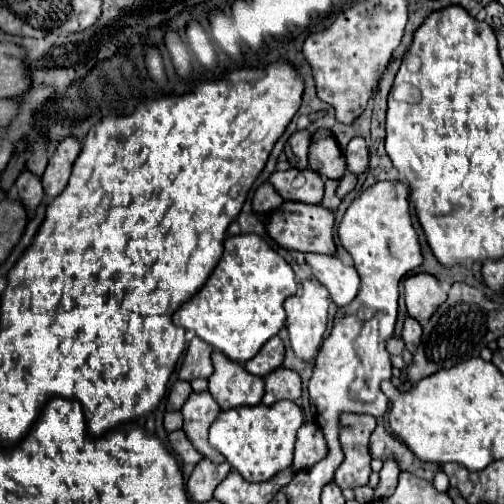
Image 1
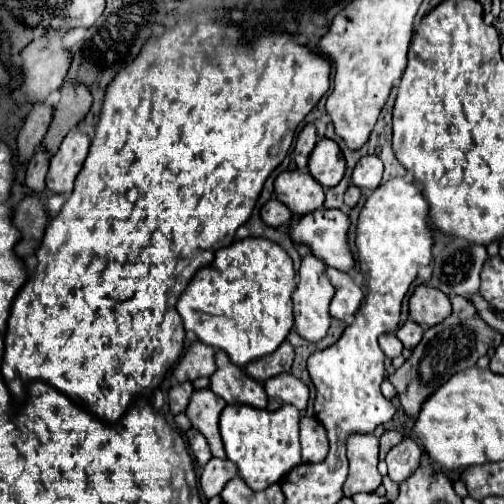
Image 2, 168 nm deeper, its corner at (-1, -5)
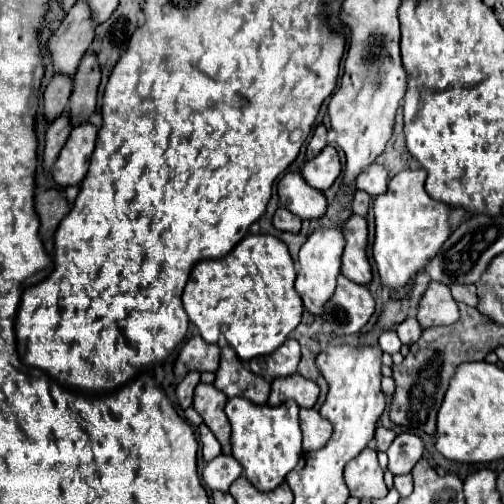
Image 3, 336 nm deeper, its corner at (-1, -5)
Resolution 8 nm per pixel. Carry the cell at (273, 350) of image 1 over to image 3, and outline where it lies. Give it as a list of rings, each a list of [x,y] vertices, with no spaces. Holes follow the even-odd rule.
[[[286,339],[282,347],[278,347],[270,355],[262,355],[250,361],[250,369],[254,375],[262,375],[264,379],[272,381],[276,377],[286,377],[296,373],[300,361],[300,345],[296,339]]]

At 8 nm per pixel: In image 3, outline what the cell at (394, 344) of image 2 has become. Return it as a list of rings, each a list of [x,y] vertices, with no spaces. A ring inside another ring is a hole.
[[[384,331],[384,333],[380,335],[380,339],[378,339],[378,345],[380,345],[382,351],[386,351],[386,353],[390,353],[390,355],[398,353],[400,347],[402,347],[396,331]]]

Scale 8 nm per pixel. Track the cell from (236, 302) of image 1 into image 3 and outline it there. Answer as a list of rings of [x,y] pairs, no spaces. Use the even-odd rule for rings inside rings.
[[[246,235],[226,257],[206,259],[194,265],[190,279],[182,293],[182,303],[190,323],[194,323],[208,343],[220,343],[222,339],[234,347],[242,361],[250,361],[258,355],[276,351],[302,319],[302,301],[294,291],[294,263],[288,247],[272,235]]]

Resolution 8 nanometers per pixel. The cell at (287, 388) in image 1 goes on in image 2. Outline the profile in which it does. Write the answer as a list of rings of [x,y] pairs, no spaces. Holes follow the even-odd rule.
[[[282,373],[264,383],[266,393],[270,399],[276,399],[280,403],[296,405],[298,409],[306,409],[310,399],[310,389],[292,373]]]

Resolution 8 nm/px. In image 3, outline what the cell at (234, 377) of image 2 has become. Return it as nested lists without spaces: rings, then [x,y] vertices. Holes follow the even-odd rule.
[[[230,345],[222,347],[214,387],[224,391],[226,397],[244,397],[256,405],[264,405],[270,395],[270,383],[244,369],[242,361],[238,359],[238,355],[234,355],[234,349]]]

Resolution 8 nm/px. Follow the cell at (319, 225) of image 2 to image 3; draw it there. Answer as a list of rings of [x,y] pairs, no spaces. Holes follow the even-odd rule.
[[[350,215],[350,219],[342,223],[342,235],[346,239],[346,247],[342,253],[342,275],[354,283],[366,285],[372,279],[370,263],[366,257],[366,219],[360,215]]]

